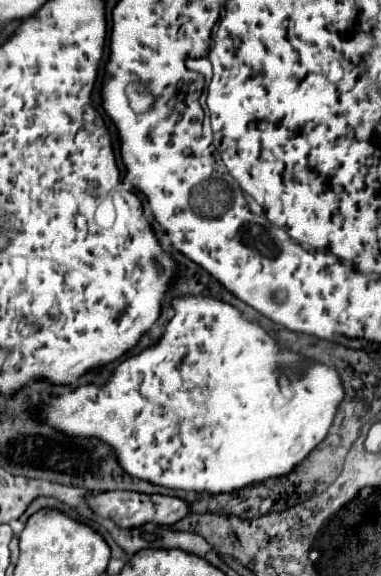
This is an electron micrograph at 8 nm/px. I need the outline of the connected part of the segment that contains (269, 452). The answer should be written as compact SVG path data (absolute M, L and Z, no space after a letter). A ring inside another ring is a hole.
M188 295L174 299L172 307L174 317L160 343L122 361L104 387L80 385L66 395L46 399L38 413L40 419L68 435L100 437L114 447L126 473L162 487L224 493L290 473L326 437L334 421L342 401L338 373L286 351L262 327L246 321L228 303ZM278 373L290 377L288 393L278 387Z

